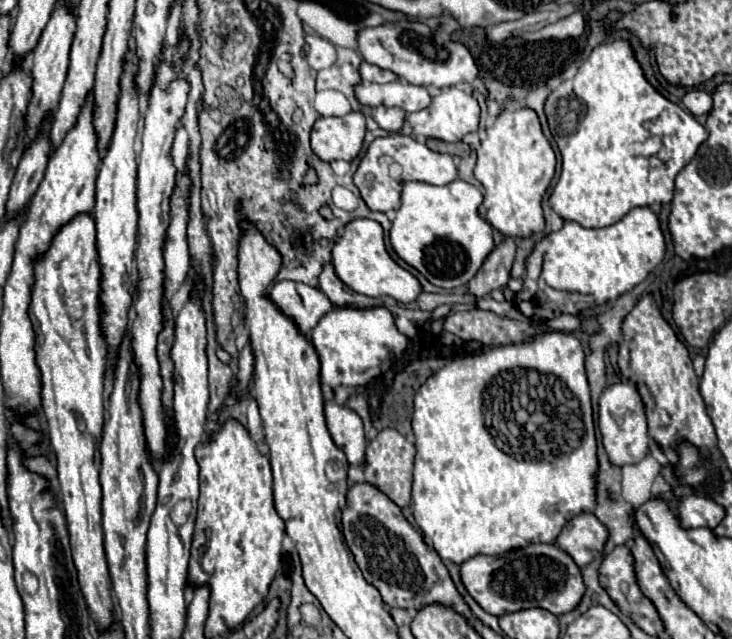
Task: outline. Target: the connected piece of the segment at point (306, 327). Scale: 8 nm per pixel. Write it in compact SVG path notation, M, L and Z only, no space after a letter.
M292 280L274 282L268 290L268 298L272 298L278 310L296 322L296 328L304 336L316 326L316 322L320 322L324 314L328 314L328 310L334 308L318 288Z

